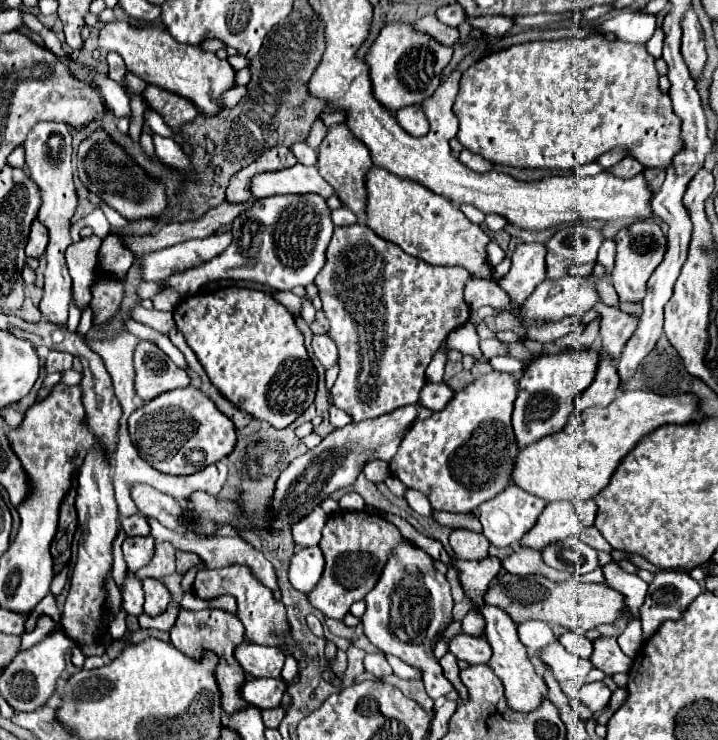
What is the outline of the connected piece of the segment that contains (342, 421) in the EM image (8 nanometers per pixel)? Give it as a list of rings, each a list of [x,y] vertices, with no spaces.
[[[332,404],[332,406],[330,406],[330,422],[332,422],[336,428],[342,428],[342,426],[350,424],[352,418],[350,418],[348,414],[344,414],[340,408],[336,408],[336,406]]]

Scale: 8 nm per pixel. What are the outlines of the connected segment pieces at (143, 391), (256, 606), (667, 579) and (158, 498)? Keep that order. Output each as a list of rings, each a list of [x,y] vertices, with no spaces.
[[[142,340],[134,352],[136,394],[150,402],[158,394],[190,384],[190,376],[178,368],[158,346]]]
[[[228,566],[222,568],[222,576],[228,576],[230,582],[230,594],[236,598],[238,608],[236,608],[236,616],[240,618],[240,622],[244,624],[244,636],[246,640],[254,642],[254,644],[264,644],[264,646],[274,646],[280,652],[284,652],[286,656],[294,656],[298,662],[298,670],[304,670],[306,662],[304,662],[304,650],[300,648],[300,644],[290,636],[290,622],[286,618],[286,608],[284,604],[278,604],[272,598],[272,590],[262,586],[252,572],[246,566]]]
[[[658,572],[648,588],[648,596],[640,606],[642,630],[646,640],[664,620],[678,620],[688,604],[702,592],[700,584],[688,574]]]
[[[134,484],[130,488],[130,496],[142,514],[154,516],[170,530],[180,530],[178,522],[180,522],[180,516],[184,514],[184,510],[178,506],[178,502],[174,498],[158,492],[156,488],[152,488],[148,484]]]

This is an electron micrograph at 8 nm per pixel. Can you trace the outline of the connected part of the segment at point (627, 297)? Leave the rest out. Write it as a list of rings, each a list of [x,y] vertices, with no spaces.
[[[642,220],[620,230],[614,240],[618,244],[618,252],[616,266],[612,272],[612,284],[620,296],[620,302],[642,302],[646,294],[646,282],[666,254],[664,232],[654,220]]]

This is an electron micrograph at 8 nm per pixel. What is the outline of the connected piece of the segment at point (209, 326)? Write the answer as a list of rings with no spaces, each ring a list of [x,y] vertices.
[[[220,288],[188,296],[174,308],[174,320],[186,338],[186,344],[198,356],[210,382],[228,398],[236,408],[252,414],[258,420],[282,430],[302,416],[314,402],[318,374],[304,348],[304,336],[298,330],[292,314],[272,296],[250,288]]]

